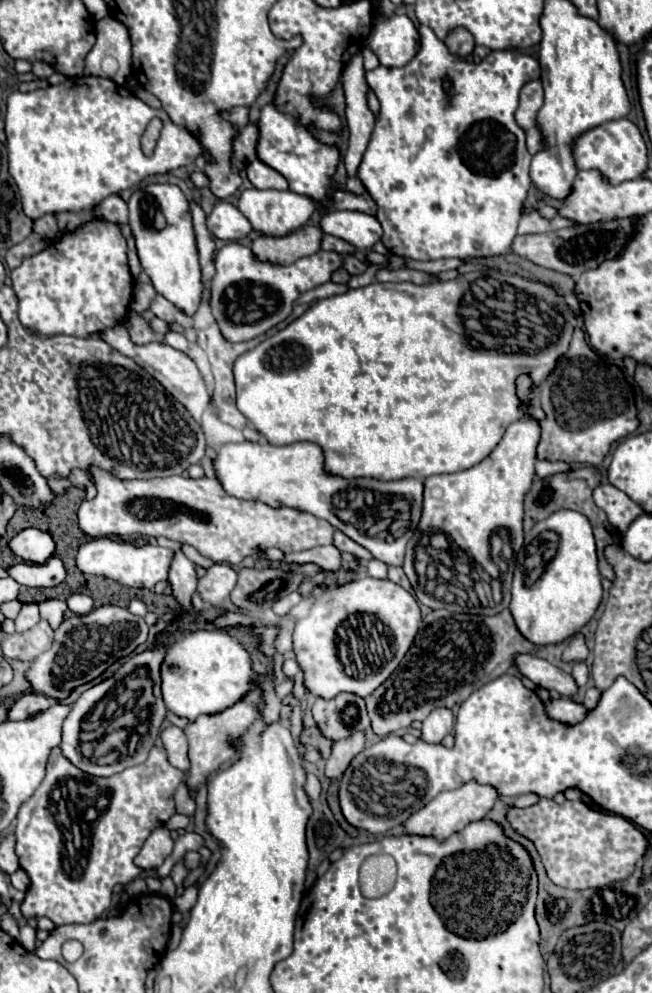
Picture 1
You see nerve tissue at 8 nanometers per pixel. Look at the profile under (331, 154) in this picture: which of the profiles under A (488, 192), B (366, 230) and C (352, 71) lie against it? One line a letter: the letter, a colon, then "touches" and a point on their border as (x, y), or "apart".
A: touches (373, 199)
B: touches (350, 210)
C: touches (352, 191)

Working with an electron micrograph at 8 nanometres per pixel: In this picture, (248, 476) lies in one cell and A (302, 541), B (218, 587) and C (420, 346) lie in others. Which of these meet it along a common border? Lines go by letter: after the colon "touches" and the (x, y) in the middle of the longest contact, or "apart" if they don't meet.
A: touches (276, 506)
B: apart
C: touches (339, 476)

